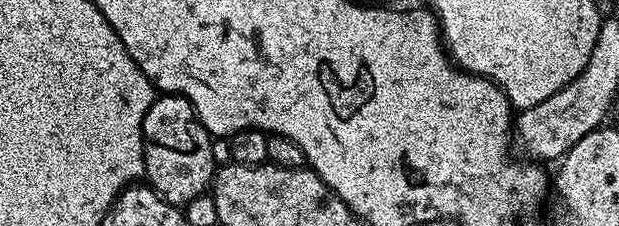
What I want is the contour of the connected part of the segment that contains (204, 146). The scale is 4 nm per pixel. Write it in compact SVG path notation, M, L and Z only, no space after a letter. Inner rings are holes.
M162 94L152 102L144 116L143 146L145 183L167 204L183 206L197 196L207 195L214 183L214 144L206 127L194 115L188 98L177 94Z

